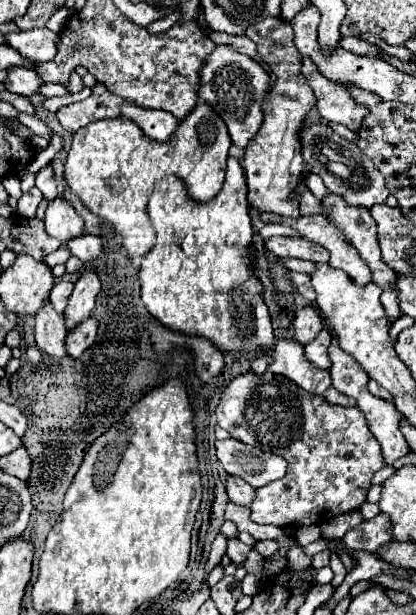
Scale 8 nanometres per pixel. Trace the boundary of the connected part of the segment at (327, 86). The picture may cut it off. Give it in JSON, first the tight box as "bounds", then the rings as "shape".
{"bounds":[303,59,369,131],"shape":[[[309,59],[303,63],[303,75],[317,97],[317,109],[321,117],[329,123],[341,123],[351,131],[359,131],[361,121],[367,117],[369,109],[355,103],[345,87],[337,87],[325,79]]]}

